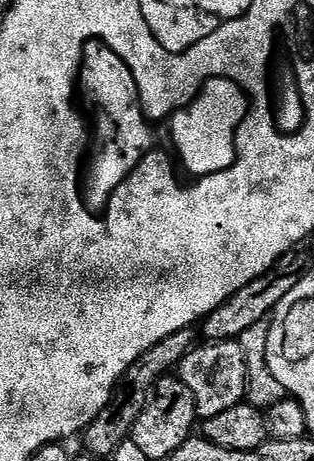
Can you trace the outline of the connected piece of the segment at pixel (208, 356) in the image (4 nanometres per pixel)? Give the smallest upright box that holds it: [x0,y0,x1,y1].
[175,339,247,420]

